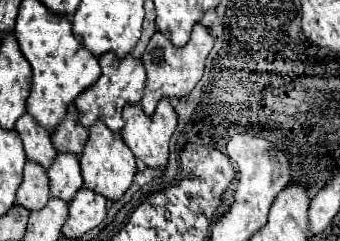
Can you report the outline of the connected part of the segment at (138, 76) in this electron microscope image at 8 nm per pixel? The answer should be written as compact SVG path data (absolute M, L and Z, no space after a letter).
M112 51L100 57L100 67L102 67L102 75L100 79L88 87L82 95L78 95L76 109L80 113L80 123L84 127L90 127L96 119L102 119L114 133L120 133L120 129L124 127L124 119L122 119L122 109L126 103L140 103L142 93L144 93L144 81L146 81L146 69L142 65L140 59L136 59L132 53L118 59Z

